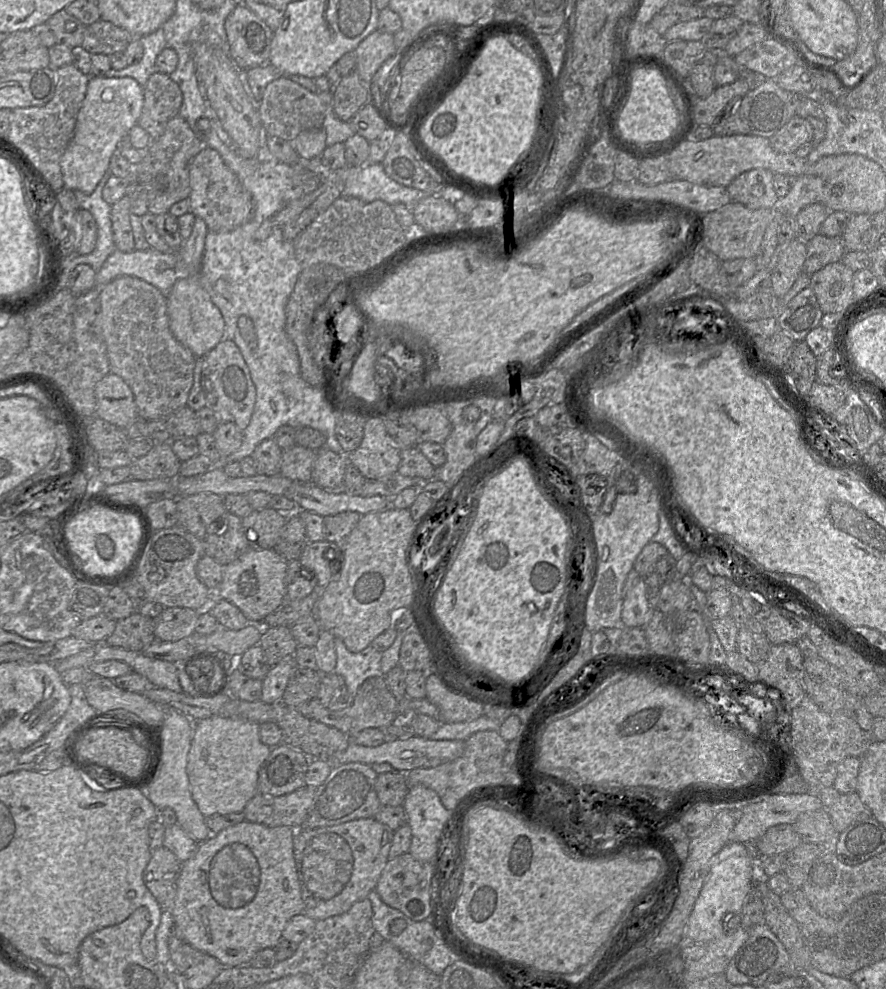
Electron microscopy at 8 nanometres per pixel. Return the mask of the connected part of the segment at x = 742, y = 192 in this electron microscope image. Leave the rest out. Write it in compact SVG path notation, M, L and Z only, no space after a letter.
M757 168L743 172L726 187L732 202L741 203L751 210L776 209L779 198L773 187L774 173Z

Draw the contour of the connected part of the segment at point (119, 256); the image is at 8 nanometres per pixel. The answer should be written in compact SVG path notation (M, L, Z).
M150 248L144 251L134 250L129 253L116 249L96 273L95 287L103 287L120 276L133 276L144 280L156 287L167 298L175 282L178 279L188 277L189 275L188 268L178 256L177 251L162 253Z

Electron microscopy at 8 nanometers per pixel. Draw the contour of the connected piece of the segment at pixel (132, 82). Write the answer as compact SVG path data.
M90 76L85 98L81 104L81 108L80 108L78 115L77 115L77 120L76 120L76 124L75 124L72 138L71 138L64 154L62 155L62 157L60 159L60 167L61 167L61 172L62 172L65 188L70 189L72 191L79 190L85 194L91 194L95 190L99 181L102 179L102 177L106 173L107 169L109 168L109 164L110 164L112 157L116 153L119 153L120 142L122 142L125 139L127 142L127 135L128 135L129 131L131 130L132 127L134 127L136 124L138 124L138 119L141 115L142 108L143 108L143 102L144 102L143 87L135 79L133 79L131 77L112 77L112 78L109 78L106 76Z

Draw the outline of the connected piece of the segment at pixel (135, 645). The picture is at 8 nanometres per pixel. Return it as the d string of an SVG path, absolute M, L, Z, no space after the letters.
M134 612L116 622L115 630L105 643L125 650L142 652L155 640L154 619Z

